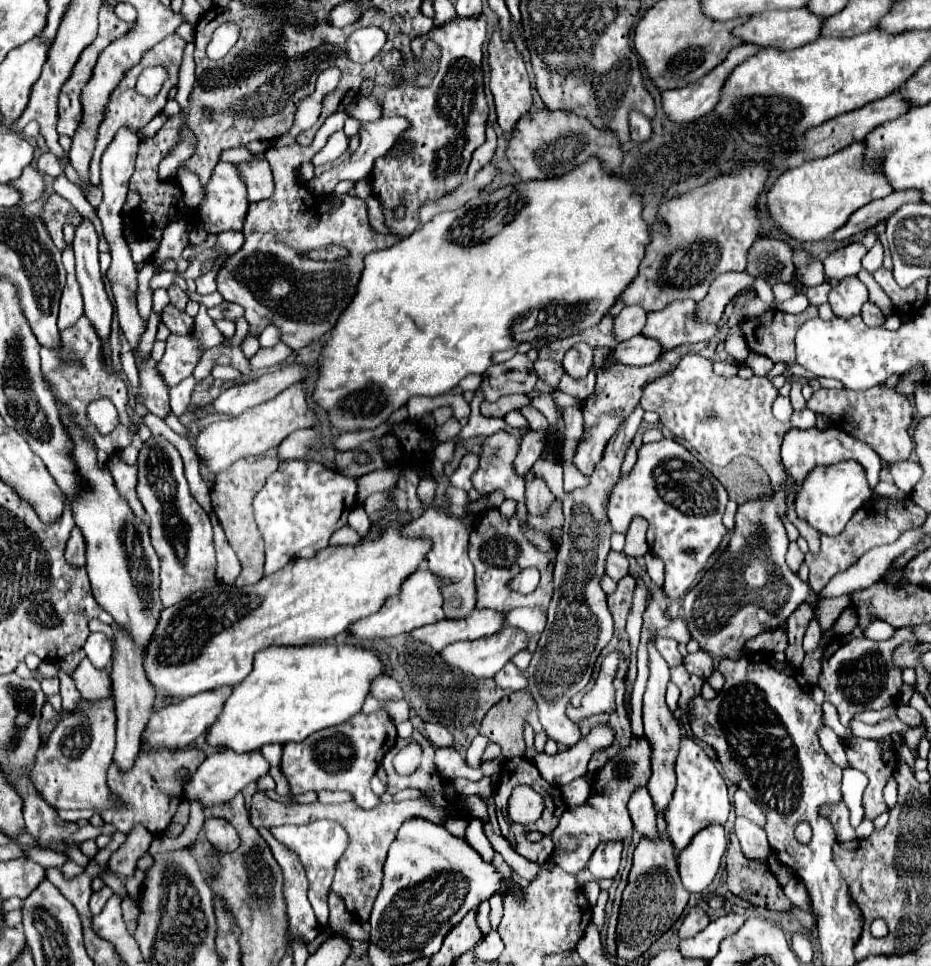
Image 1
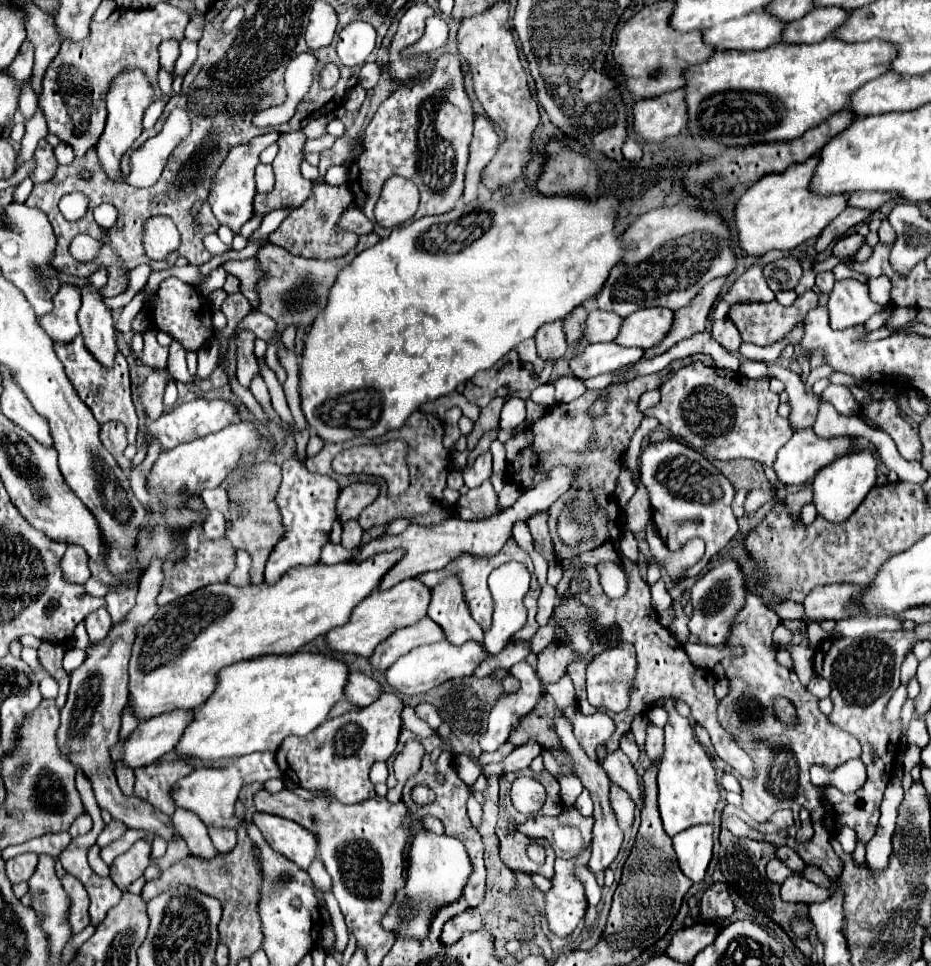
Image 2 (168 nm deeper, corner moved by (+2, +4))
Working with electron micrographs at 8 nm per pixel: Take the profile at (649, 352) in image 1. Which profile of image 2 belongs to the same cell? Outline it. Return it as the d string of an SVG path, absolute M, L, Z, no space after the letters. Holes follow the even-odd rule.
M617 342L605 344L589 344L581 354L571 358L571 370L579 378L591 378L609 370L623 368L627 364L635 364L645 354L643 348L625 348Z

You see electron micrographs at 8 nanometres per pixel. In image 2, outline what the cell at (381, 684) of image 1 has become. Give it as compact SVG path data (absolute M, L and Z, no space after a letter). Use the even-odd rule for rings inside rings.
M353 672L349 676L349 682L347 682L347 700L351 704L369 706L371 702L375 702L375 698L379 698L381 692L383 692L383 686L377 680L373 680L371 676L361 674L361 672Z

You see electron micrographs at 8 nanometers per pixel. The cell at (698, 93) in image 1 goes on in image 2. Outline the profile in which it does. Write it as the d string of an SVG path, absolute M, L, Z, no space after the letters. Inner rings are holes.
M685 88L635 102L633 116L635 132L643 140L663 142L671 136L677 136L687 128L689 122Z

